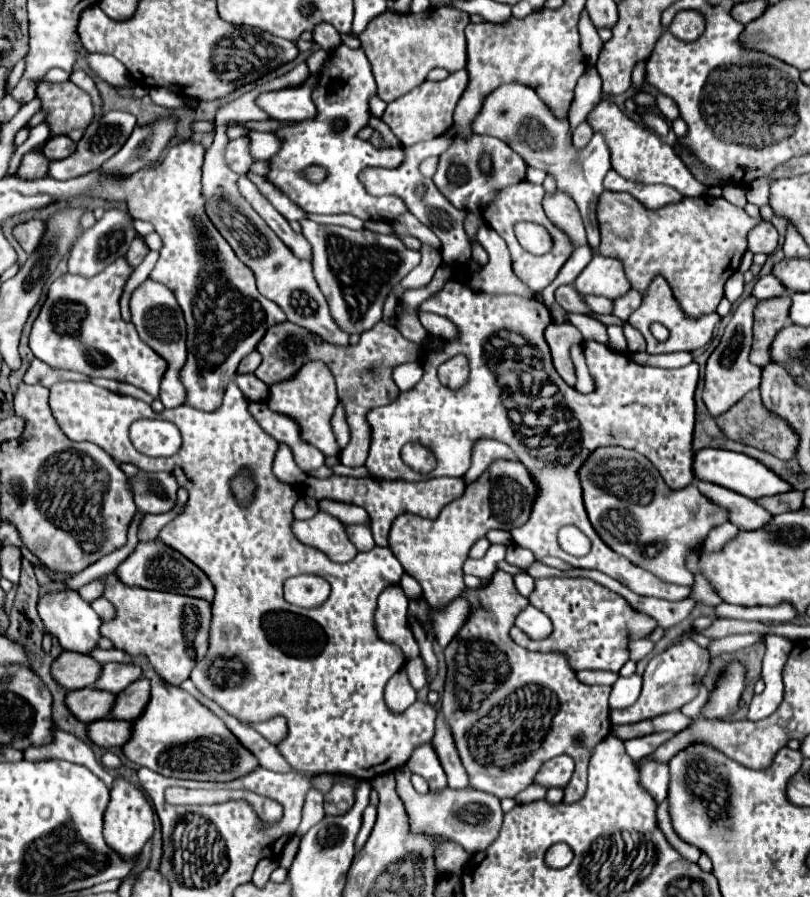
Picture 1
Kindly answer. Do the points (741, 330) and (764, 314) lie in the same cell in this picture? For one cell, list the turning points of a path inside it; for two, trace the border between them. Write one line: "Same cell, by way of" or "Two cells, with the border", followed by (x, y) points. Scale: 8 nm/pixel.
Two cells, with the border (760, 300), (754, 310), (753, 342), (749, 359), (753, 365), (762, 368)

